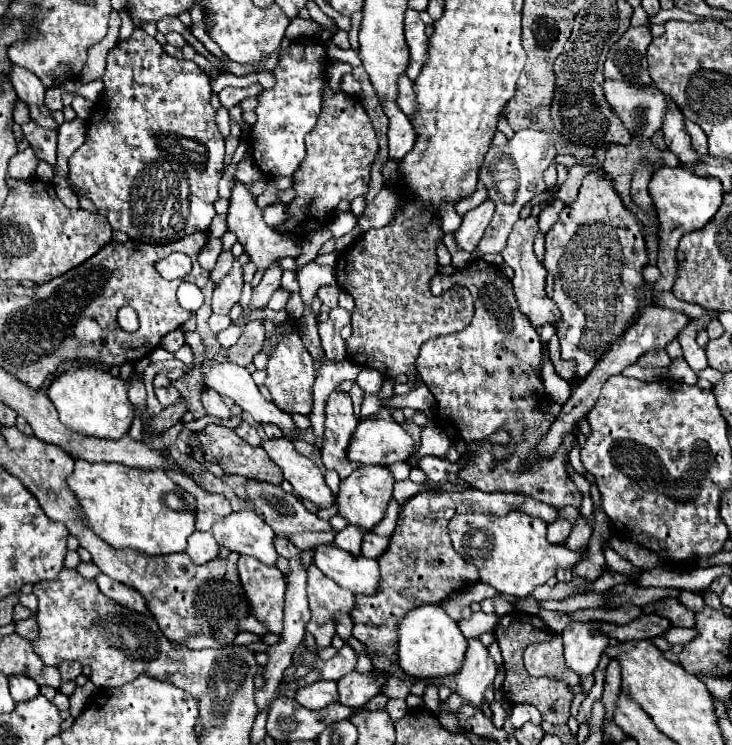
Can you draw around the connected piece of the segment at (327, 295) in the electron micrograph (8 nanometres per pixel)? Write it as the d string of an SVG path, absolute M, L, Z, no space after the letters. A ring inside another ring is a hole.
M323 285L323 287L319 287L319 291L317 291L319 299L321 299L327 307L331 307L331 309L337 307L337 297L339 297L339 293L341 293L341 289L339 289L337 285Z

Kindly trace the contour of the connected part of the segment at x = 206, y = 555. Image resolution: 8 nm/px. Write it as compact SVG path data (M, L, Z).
M195 531L189 537L189 545L187 545L187 553L191 555L191 559L195 563L207 563L215 557L219 557L219 545L215 543L215 537L211 535L211 531Z

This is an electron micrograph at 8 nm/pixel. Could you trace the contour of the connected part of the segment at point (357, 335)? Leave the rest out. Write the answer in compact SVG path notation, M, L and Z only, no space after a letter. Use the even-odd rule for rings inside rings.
M387 159L381 173L385 187L399 195L403 207L389 225L367 231L349 249L341 251L335 267L339 287L355 299L355 311L351 315L353 335L347 339L347 355L353 363L373 367L385 377L399 373L415 377L419 347L437 335L467 327L475 305L471 293L464 287L455 286L438 297L431 295L429 283L439 267L437 243L443 239L439 219L429 203L411 195L401 183L399 161Z

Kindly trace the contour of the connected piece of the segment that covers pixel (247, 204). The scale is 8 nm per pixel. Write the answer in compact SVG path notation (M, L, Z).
M235 179L235 185L231 189L231 207L227 213L227 227L233 235L237 235L237 241L245 247L245 251L249 253L249 257L257 265L257 269L267 269L273 261L287 257L287 255L293 255L293 257L301 255L301 243L293 235L285 237L283 233L265 225L263 209L257 205L257 199L251 195L249 185L239 179Z

